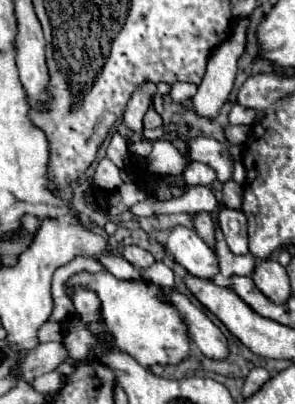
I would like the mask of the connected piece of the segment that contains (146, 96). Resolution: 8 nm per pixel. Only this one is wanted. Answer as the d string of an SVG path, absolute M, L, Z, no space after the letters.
M147 83L147 85L141 85L131 101L127 103L127 109L125 109L125 117L123 117L123 123L125 127L131 131L131 133L141 133L143 131L143 117L149 109L149 101L155 93L155 85L153 83Z

